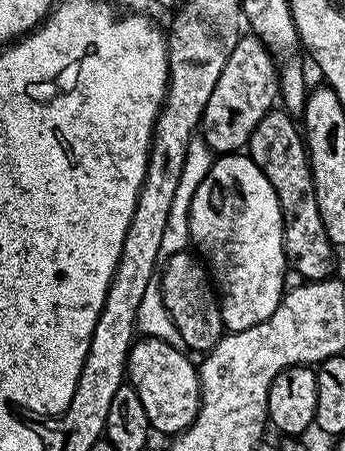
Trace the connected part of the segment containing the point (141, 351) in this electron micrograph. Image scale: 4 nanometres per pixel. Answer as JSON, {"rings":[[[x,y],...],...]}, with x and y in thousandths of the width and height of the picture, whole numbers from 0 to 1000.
{"rings":[[[446,745],[391,752],[377,767],[377,792],[365,798],[371,849],[394,865],[394,874],[406,874],[406,891],[417,891],[417,918],[429,918],[429,936],[449,960],[530,958],[568,927],[586,865],[574,847],[577,818],[565,800],[559,807],[548,794],[525,769],[455,754]]]}

